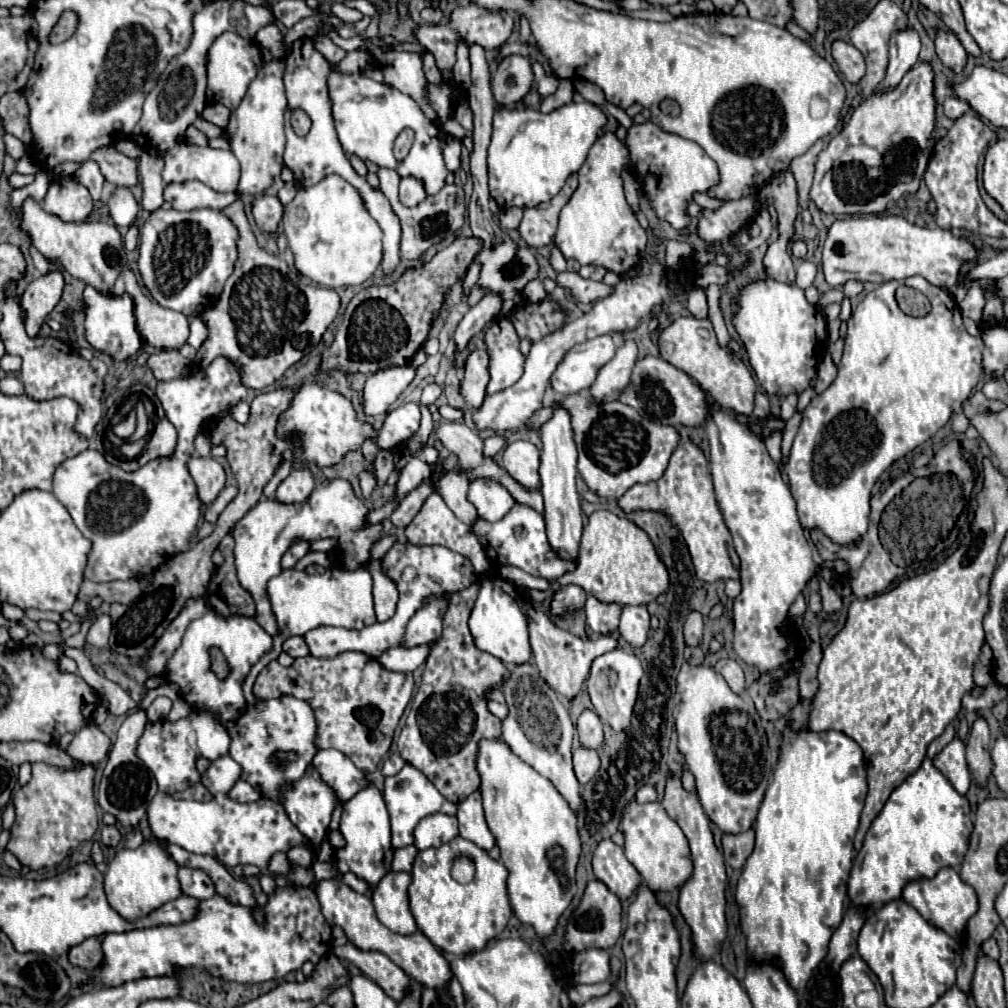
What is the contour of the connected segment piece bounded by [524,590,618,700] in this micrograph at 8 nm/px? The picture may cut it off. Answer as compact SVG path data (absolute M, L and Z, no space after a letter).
M524 590L524 594L526 594L526 618L528 618L528 630L530 630L532 662L538 666L540 676L550 684L550 688L554 688L554 690L556 690L560 696L564 696L566 700L572 700L572 698L578 694L578 690L580 690L580 686L584 684L584 680L588 678L592 660L598 658L598 656L602 656L602 654L606 654L606 652L610 652L610 650L614 650L614 648L618 648L618 640L616 640L614 636L610 636L610 634L604 634L604 636L598 636L598 638L586 638L586 640L584 640L584 638L574 636L574 634L570 634L570 632L566 632L566 630L560 630L560 628L552 622L552 618L546 614L544 606L542 606L540 602L532 600L526 590Z

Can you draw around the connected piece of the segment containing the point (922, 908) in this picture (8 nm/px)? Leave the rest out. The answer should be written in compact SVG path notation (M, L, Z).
M952 866L940 868L934 878L922 878L908 882L902 890L902 900L912 904L922 918L926 918L930 924L942 928L952 938L962 938L966 922L976 914L978 910L978 898L970 884L966 884L962 878L958 878L958 872Z

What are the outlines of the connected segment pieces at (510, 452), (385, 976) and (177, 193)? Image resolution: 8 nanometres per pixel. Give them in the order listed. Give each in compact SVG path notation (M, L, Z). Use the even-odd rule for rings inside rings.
M512 442L504 450L504 468L524 488L538 488L540 476L540 452L532 442Z
M348 942L344 946L336 946L334 954L340 960L348 960L356 964L368 978L372 978L396 1002L402 1000L402 996L410 988L408 974L382 952L364 952L356 948L352 942Z
M192 180L182 184L168 184L164 188L164 200L170 202L174 210L198 210L198 208L224 210L236 200L236 192L214 192L206 184Z

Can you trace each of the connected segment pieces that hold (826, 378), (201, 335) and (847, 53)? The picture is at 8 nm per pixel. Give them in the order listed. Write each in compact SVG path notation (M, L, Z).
M826 352L824 358L822 358L822 362L820 362L820 366L818 366L818 380L816 380L814 390L816 392L826 390L832 384L834 378L836 378L836 364L832 362L832 356Z
M190 316L188 320L190 320L190 336L188 336L186 342L188 342L192 348L198 350L198 348L202 346L202 342L206 340L208 332L206 332L206 326L202 324L200 316Z
M834 42L832 44L832 58L836 60L844 78L852 84L858 84L866 72L864 56L848 42Z

